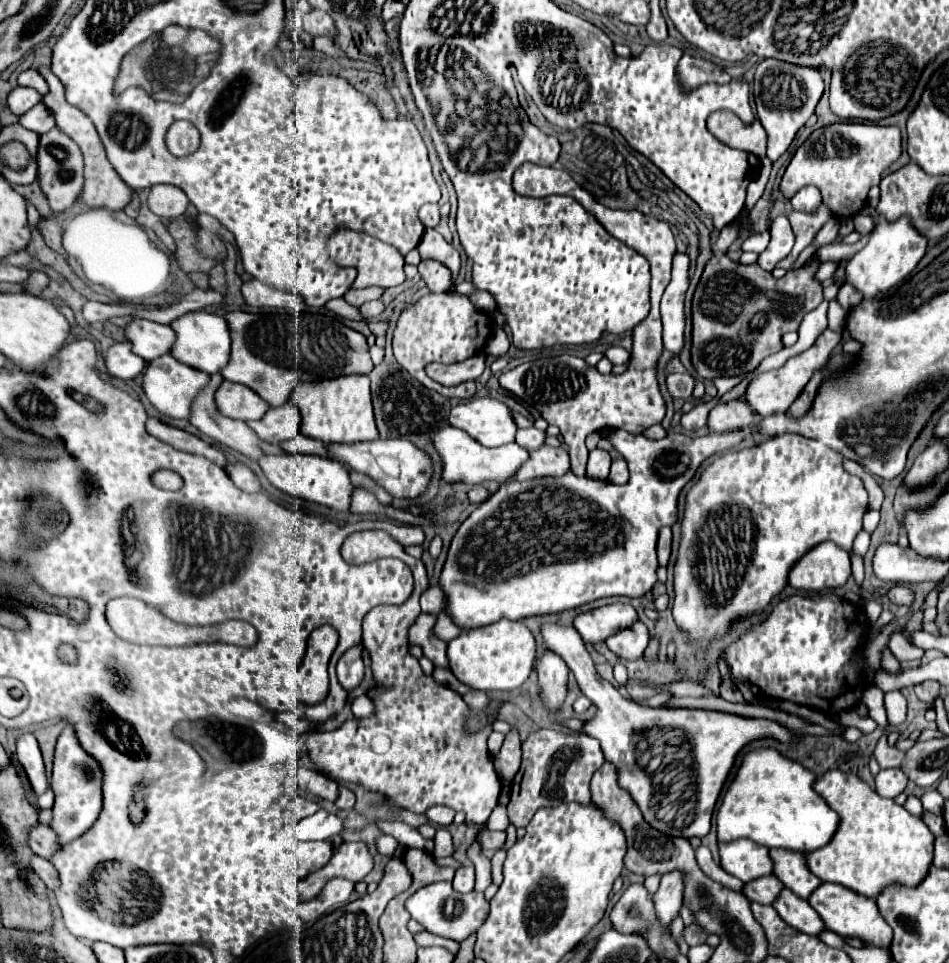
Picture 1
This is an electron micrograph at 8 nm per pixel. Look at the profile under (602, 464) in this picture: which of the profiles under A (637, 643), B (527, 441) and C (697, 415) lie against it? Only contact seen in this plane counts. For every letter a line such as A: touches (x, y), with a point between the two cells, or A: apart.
A: apart
B: apart
C: apart

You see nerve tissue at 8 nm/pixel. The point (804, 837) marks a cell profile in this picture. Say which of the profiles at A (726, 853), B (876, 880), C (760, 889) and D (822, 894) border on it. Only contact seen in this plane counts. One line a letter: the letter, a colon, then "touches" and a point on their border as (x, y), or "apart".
A: touches (749, 840)
B: touches (833, 810)
C: apart
D: apart

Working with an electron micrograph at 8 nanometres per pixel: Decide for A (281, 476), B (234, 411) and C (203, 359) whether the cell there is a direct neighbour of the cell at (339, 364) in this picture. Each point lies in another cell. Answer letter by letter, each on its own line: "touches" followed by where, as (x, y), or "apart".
A: apart
B: touches (249, 388)
C: touches (230, 342)

